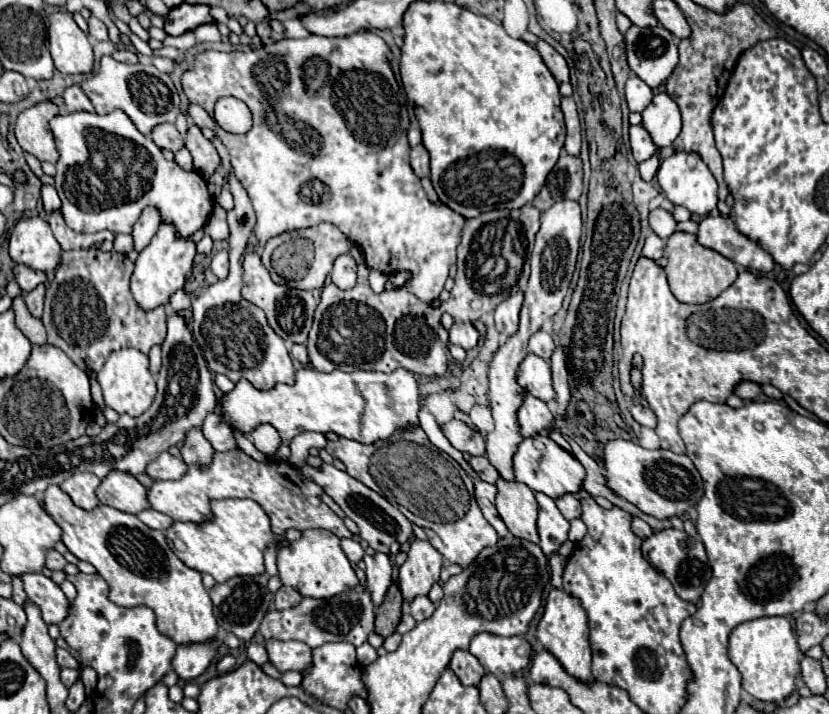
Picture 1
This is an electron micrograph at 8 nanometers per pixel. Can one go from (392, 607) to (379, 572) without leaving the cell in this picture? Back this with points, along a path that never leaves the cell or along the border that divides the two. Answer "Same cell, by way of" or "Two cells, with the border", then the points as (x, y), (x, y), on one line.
Two cells, with the border (377, 606), (380, 606), (383, 603), (386, 593), (388, 592), (388, 589), (390, 588), (390, 585), (392, 585), (393, 582)

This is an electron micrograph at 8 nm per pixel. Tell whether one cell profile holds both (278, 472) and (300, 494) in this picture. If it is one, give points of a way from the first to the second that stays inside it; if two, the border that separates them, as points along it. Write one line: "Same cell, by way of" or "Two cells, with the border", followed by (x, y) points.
Same cell, by way of (286, 483)

